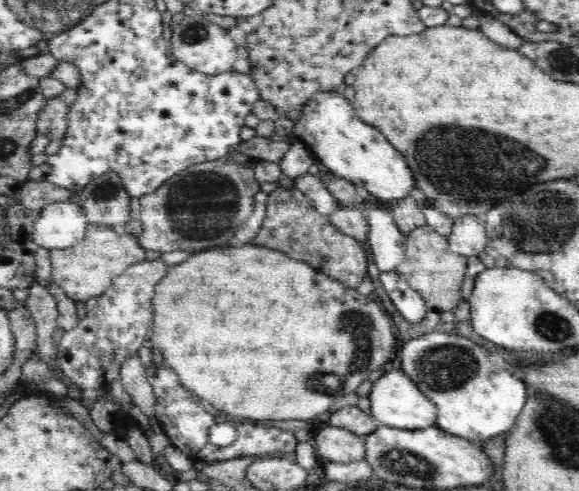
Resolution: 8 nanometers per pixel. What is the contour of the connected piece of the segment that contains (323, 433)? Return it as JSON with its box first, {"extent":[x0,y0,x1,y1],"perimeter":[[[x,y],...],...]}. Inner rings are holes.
{"extent":[312,425,365,463],"perimeter":[[[324,425],[313,431],[312,442],[322,462],[351,463],[365,460],[364,437],[349,430]]]}

